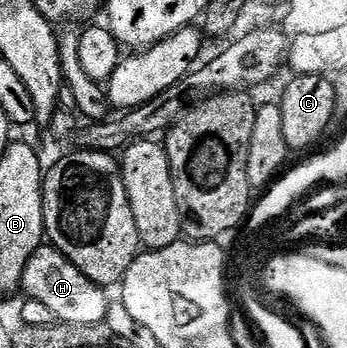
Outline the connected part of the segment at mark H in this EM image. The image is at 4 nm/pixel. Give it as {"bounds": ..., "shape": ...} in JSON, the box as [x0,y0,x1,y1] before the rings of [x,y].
{"bounds":[21,245,108,325],"shape":[[[50,245],[39,247],[33,253],[33,257],[29,257],[29,265],[25,265],[21,291],[26,298],[43,302],[61,323],[97,325],[108,318],[108,292],[89,281],[89,277],[85,277],[85,273],[77,269],[77,265],[73,265],[57,248]]]}

